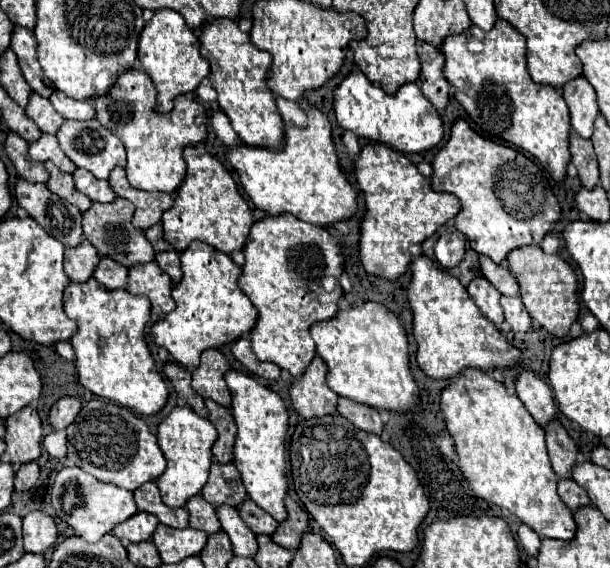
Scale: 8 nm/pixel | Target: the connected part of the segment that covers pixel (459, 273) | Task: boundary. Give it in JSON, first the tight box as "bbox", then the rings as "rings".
{"bbox":[447,250,481,286],"rings":[[[469,250],[467,256],[463,258],[463,262],[461,262],[459,266],[455,266],[455,268],[447,268],[447,272],[453,274],[463,286],[467,286],[471,280],[475,280],[475,278],[481,276],[479,256],[477,256],[473,250]]]}

